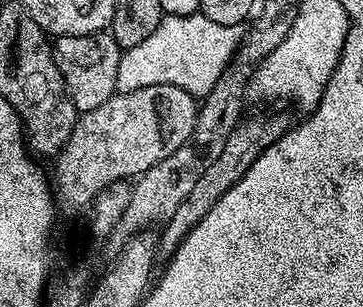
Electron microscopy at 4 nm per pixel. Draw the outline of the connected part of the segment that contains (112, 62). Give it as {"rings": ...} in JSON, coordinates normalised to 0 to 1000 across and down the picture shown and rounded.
{"rings":[[[267,101],[259,114],[163,114],[146,130],[143,150],[165,251],[176,251],[182,306],[218,368],[264,355],[264,342],[287,342],[287,329],[320,306],[320,238],[331,238],[339,156],[314,130],[311,111]]]}

